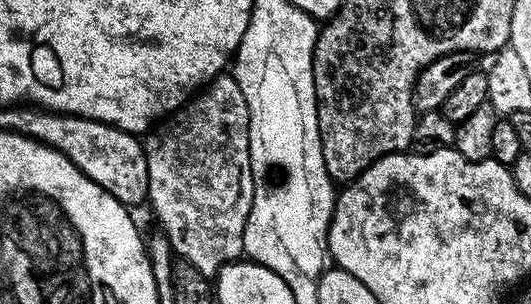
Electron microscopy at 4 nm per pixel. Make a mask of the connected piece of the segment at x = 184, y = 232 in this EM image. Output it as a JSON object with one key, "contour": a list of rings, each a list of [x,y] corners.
{"contour":[[[224,73],[211,80],[178,111],[162,120],[142,140],[149,169],[149,207],[159,218],[162,234],[171,242],[172,252],[189,261],[208,277],[218,276],[226,263],[236,262],[243,255],[245,225],[253,205],[253,173],[249,157],[249,109],[241,85],[234,74]]]}

